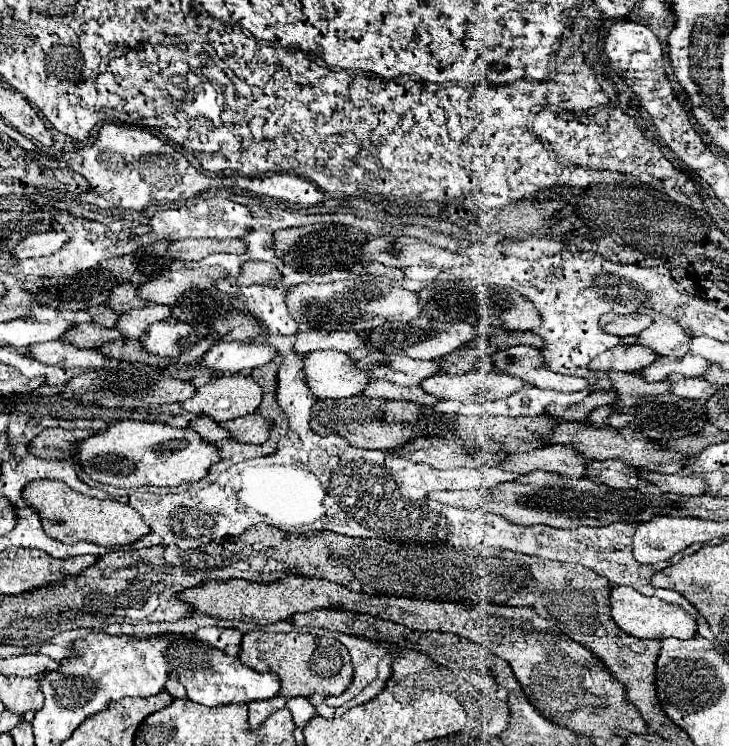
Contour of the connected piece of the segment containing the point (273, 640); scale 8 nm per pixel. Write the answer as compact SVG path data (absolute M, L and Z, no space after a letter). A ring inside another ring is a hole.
M247 632L243 634L239 658L243 664L257 672L275 672L281 678L281 692L279 696L293 698L293 696L311 696L311 694L325 694L325 696L339 696L343 694L353 676L351 656L339 640L333 638L319 638L313 634L289 632L289 634L271 634L271 632Z

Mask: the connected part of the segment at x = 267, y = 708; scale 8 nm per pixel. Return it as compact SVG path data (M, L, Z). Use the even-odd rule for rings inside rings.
M275 698L271 700L257 700L257 702L249 702L249 724L253 728L257 728L259 724L263 724L263 720L267 716L271 716L277 710Z

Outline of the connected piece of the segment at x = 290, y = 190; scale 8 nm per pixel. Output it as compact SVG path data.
M273 174L273 176L265 176L265 178L235 178L235 188L245 190L249 194L259 194L259 196L269 196L275 200L285 200L285 202L321 202L323 200L323 192L309 180L295 176L295 174Z

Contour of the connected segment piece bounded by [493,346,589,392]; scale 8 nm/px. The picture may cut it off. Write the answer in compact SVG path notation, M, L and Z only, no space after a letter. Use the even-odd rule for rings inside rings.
M513 346L507 350L501 350L493 356L495 370L513 374L523 378L527 384L537 388L551 388L557 392L577 392L589 386L589 380L567 376L549 370L543 364L543 356L539 356L539 350L533 346Z

